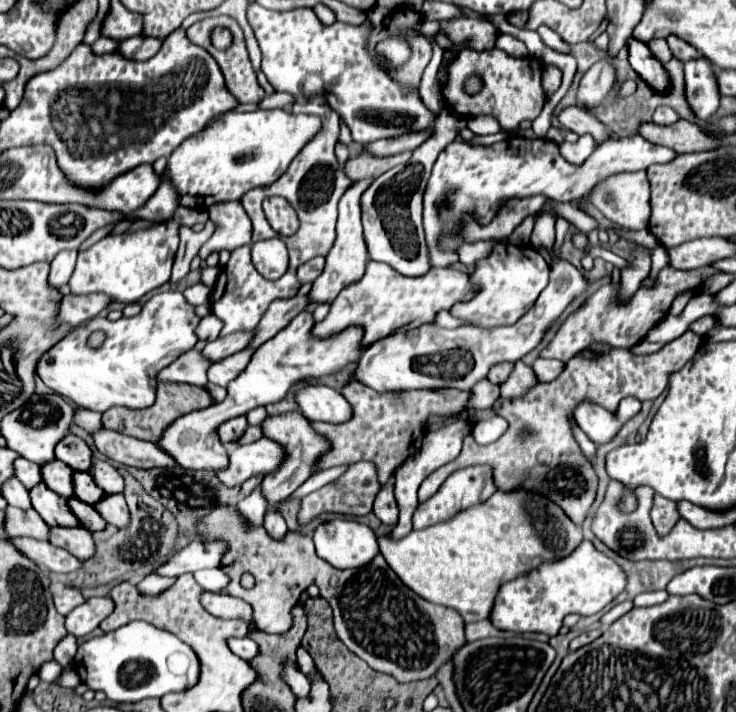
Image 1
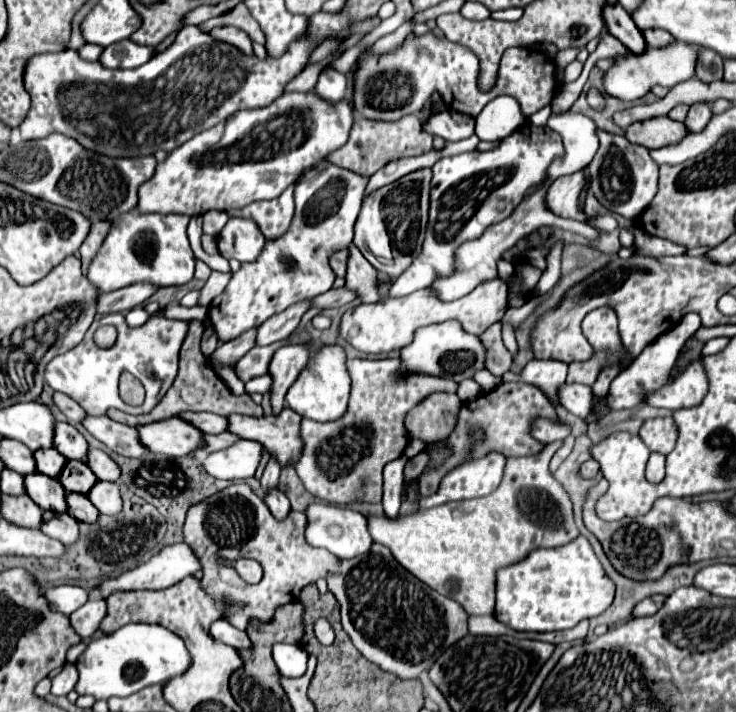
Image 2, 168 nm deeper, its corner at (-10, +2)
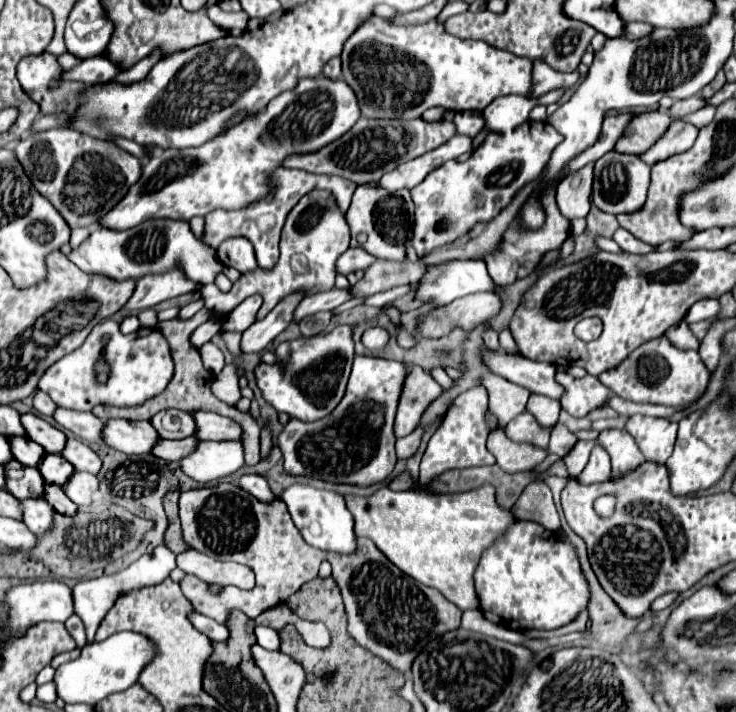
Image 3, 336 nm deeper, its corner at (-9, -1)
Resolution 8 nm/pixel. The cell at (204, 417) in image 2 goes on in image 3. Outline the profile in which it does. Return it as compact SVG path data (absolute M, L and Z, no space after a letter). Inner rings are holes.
M163 410L151 418L151 424L163 438L187 438L197 432L197 424L189 412Z

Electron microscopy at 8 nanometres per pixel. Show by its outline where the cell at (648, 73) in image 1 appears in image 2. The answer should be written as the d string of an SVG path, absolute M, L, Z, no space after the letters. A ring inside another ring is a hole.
M606 1L604 9L602 9L602 19L604 19L604 25L610 31L610 35L614 35L618 41L622 41L624 47L628 47L632 53L642 53L642 49L646 47L646 43L642 41L642 33L634 25L632 17L622 9L620 3L610 5Z

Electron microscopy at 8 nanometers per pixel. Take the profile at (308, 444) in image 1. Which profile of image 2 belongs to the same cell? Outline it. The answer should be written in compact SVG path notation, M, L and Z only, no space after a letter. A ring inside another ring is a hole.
M284 407L278 417L246 417L228 415L228 433L258 441L268 453L278 457L280 465L294 463L298 459L302 439L298 437L298 425L302 417Z

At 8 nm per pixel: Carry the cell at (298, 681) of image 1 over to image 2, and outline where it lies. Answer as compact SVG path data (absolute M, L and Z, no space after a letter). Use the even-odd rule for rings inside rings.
M274 643L272 645L272 657L278 667L278 671L286 677L298 677L306 671L306 651L300 645L290 643Z

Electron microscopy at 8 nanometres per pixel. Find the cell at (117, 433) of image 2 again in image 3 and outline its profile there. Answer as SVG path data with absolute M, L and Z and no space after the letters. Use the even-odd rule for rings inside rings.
M57 408L53 418L67 430L71 430L77 438L85 442L97 442L103 444L101 432L105 430L105 422L93 416L91 412L77 412L77 410L65 410Z

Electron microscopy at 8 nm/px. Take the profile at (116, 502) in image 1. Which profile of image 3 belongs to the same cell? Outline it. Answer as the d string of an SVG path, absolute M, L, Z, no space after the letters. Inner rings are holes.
M75 472L63 490L77 506L89 506L93 502L93 492L99 490L99 478L87 472Z

